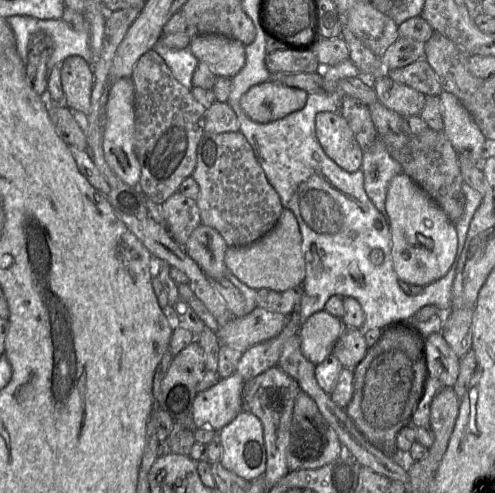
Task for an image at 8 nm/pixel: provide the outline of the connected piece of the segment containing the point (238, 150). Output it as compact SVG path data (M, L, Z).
M240 131L204 133L198 144L196 166L191 177L199 186L196 203L201 224L219 232L228 247L248 246L267 235L284 209L253 148Z

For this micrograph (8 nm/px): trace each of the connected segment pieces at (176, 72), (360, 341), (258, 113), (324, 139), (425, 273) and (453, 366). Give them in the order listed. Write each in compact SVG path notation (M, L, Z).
M160 38L153 50L164 59L177 81L189 90L194 87L192 77L199 60L193 55L189 47L171 49L165 46Z
M344 327L332 354L340 361L343 368L354 369L365 357L368 348L362 329Z
M268 80L251 87L240 99L244 113L258 123L269 123L303 109L309 93Z
M318 113L315 131L324 152L340 168L349 173L361 168L364 152L348 122L340 113Z
M401 173L391 179L385 211L391 233L393 269L400 281L425 287L445 276L458 261L458 237L454 224L408 175Z
M433 333L425 338L424 356L428 376L439 380L443 387L453 387L461 358L453 352L441 333Z

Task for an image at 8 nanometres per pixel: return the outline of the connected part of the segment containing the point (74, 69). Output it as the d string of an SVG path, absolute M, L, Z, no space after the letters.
M70 56L60 67L63 104L88 115L93 89L93 66L80 56Z

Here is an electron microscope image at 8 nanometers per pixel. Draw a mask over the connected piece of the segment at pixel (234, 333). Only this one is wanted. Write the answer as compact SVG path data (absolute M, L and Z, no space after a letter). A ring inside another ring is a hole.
M256 307L243 317L231 318L214 333L221 345L244 352L280 334L288 318L283 314Z

